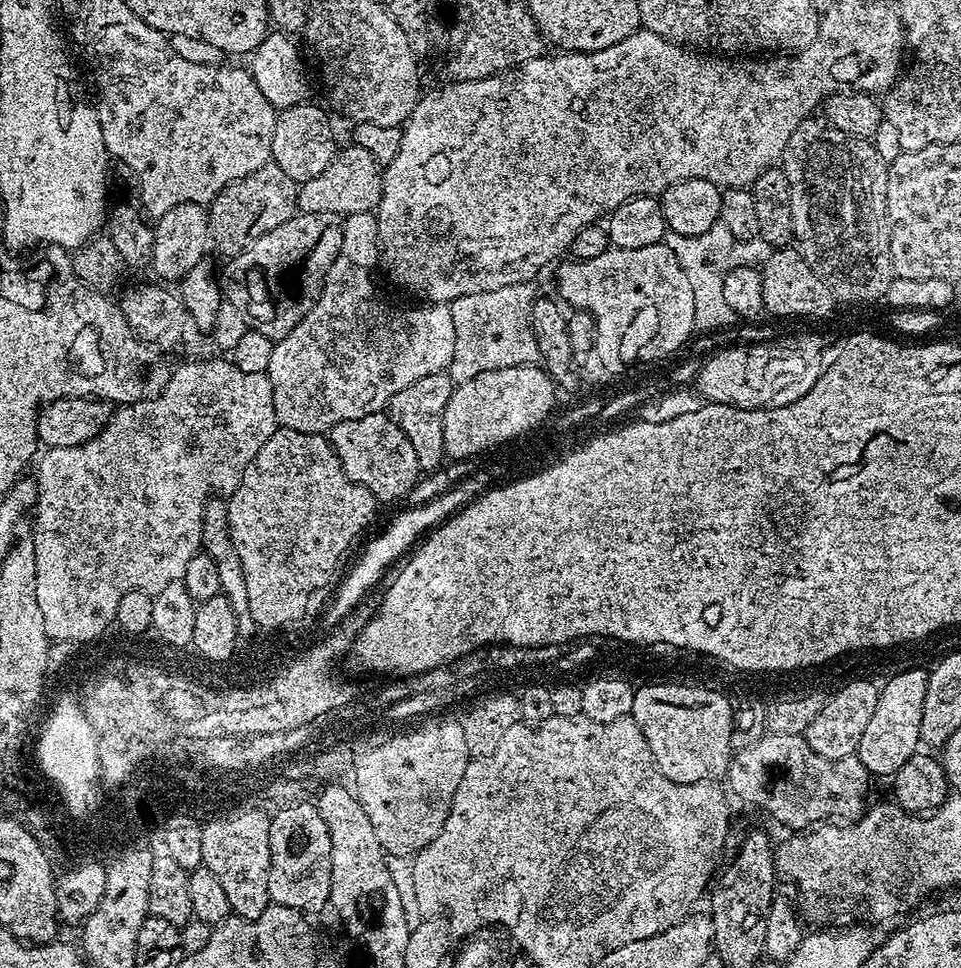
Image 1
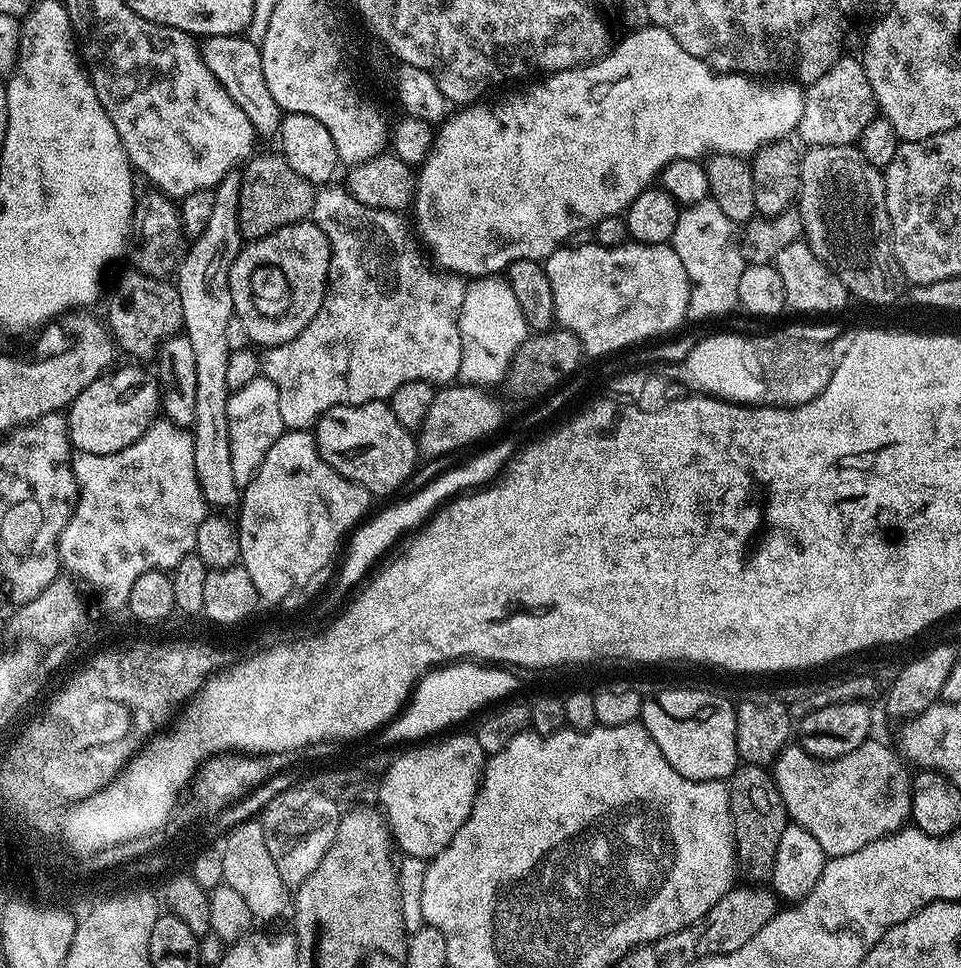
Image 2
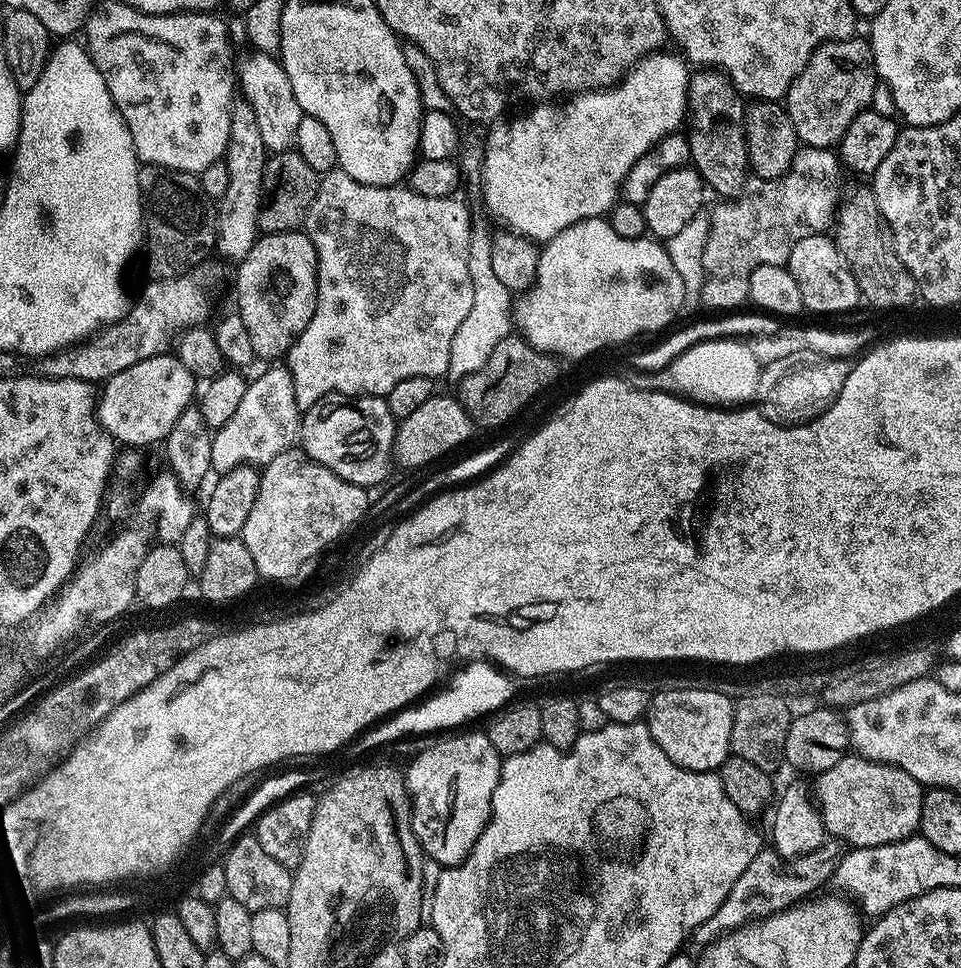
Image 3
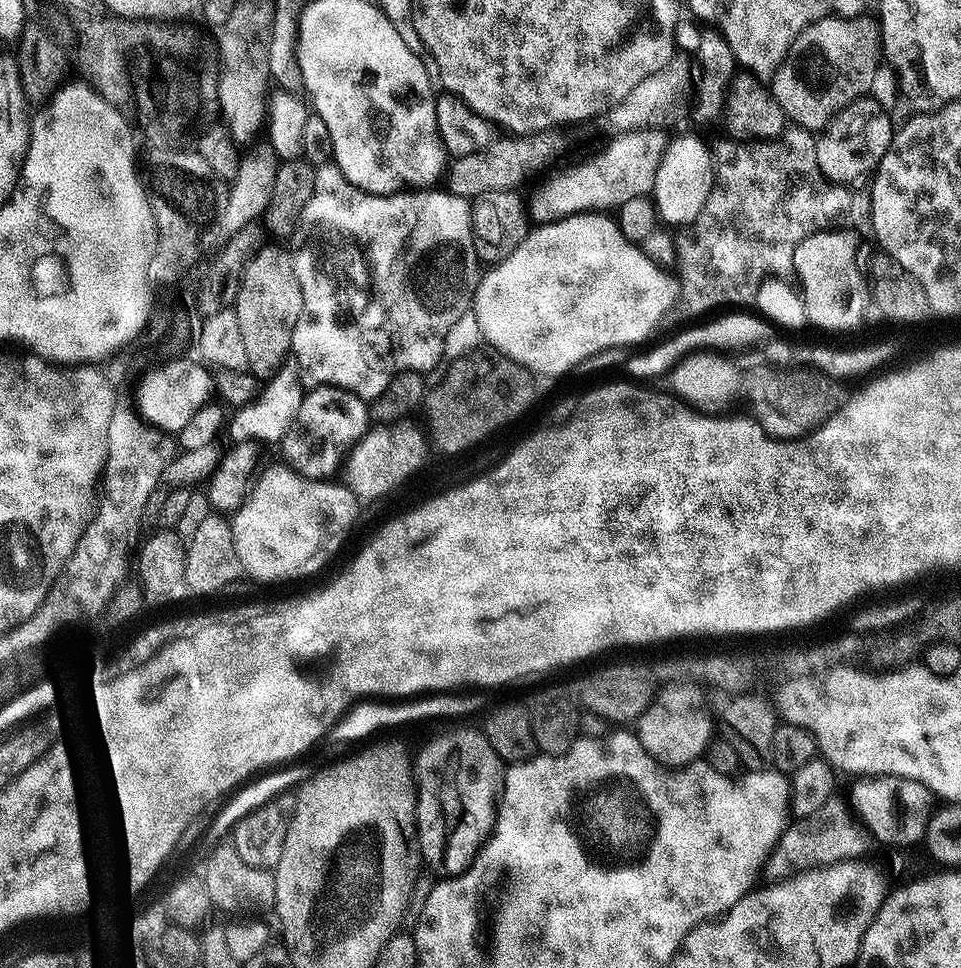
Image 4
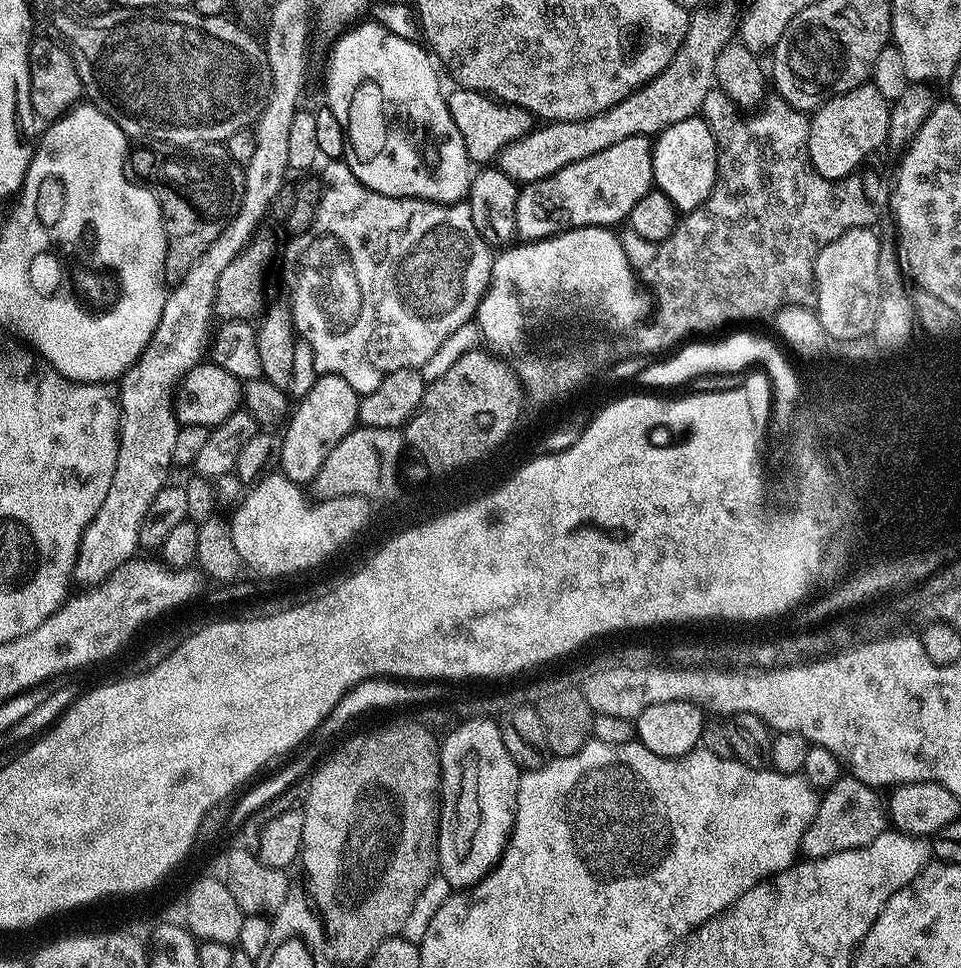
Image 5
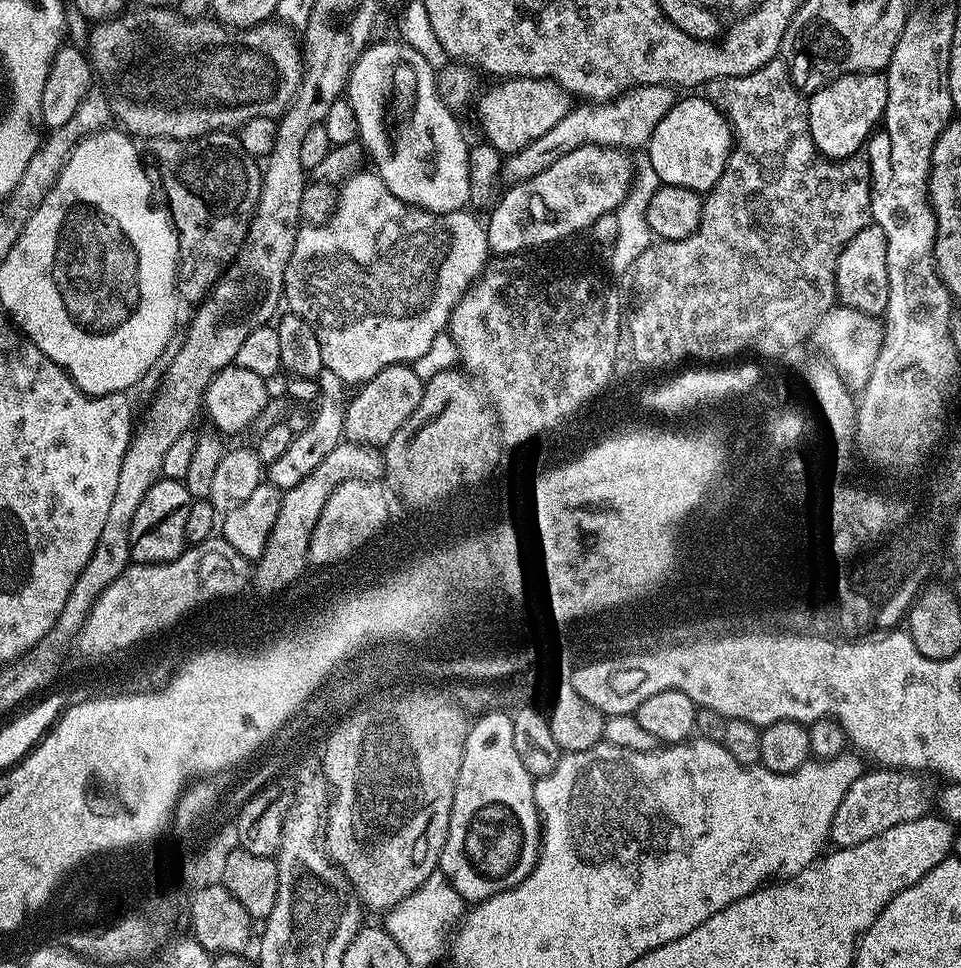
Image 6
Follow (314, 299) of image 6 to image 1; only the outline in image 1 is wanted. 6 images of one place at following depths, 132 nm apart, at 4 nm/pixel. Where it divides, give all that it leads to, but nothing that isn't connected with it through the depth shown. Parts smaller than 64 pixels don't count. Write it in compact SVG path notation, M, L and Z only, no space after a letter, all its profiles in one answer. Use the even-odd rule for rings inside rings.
M363 212L362 214L350 214L343 217L340 256L326 274L324 289L320 291L315 306L310 310L310 314L306 314L306 318L302 318L302 322L298 322L298 326L294 326L294 330L290 330L290 334L286 334L282 339L275 341L274 354L270 354L270 366L266 374L270 378L270 386L274 394L274 414L279 427L298 430L299 432L331 433L332 428L338 426L338 422L346 422L354 418L366 418L366 414L384 412L388 407L390 398L394 398L394 394L398 394L398 390L410 386L410 382L418 382L418 378L426 378L426 374L445 371L448 363L454 358L454 318L451 307L448 304L433 304L431 302L416 302L420 304L414 305L413 308L403 308L400 304L391 304L386 297L380 296L375 282L372 281L376 267L379 269L381 264L380 223L376 220L375 215L370 212Z

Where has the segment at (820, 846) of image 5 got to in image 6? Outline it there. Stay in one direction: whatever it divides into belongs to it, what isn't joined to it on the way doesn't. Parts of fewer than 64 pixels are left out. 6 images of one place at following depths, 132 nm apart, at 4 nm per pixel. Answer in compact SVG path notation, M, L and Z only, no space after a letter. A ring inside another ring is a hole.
M881 767L880 772L867 771L854 782L838 808L832 823L831 843L836 848L858 846L870 842L878 834L890 830L890 826L902 826L902 822L914 822L929 815L928 788L923 775L912 770Z

